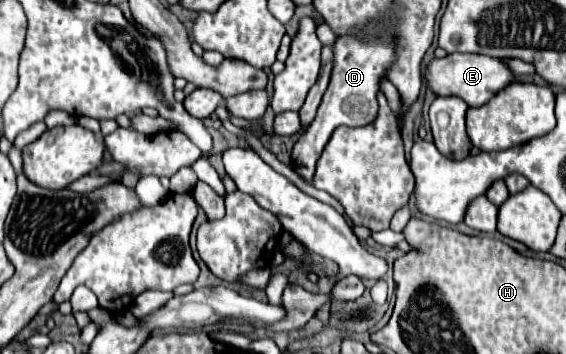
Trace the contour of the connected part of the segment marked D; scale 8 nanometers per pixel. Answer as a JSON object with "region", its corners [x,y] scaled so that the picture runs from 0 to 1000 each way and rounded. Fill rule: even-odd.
{"region":[[[602,102],[588,124],[588,153],[592,164],[588,164],[585,226],[564,294],[560,328],[546,350],[539,379],[528,384],[514,429],[518,480],[542,514],[553,514],[557,463],[595,356],[645,356],[666,328],[663,271],[670,260],[670,226],[680,215],[680,198],[698,169],[698,136],[691,102],[655,102],[652,119],[638,119],[624,102]]]}

